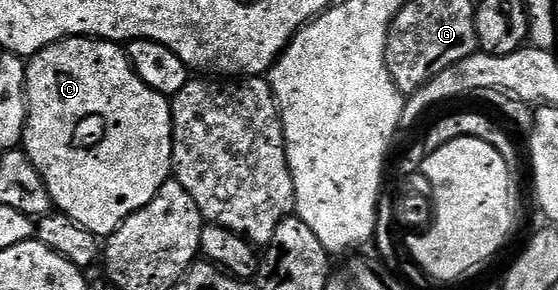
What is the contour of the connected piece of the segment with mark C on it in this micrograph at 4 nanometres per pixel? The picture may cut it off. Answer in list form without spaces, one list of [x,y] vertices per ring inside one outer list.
[[[69,36],[66,40],[58,40],[56,44],[50,44],[48,48],[43,48],[36,56],[27,60],[27,125],[21,148],[31,159],[33,166],[37,166],[51,195],[52,205],[69,218],[73,218],[73,222],[77,222],[85,230],[89,230],[100,238],[106,238],[119,229],[121,222],[125,222],[125,218],[129,218],[137,210],[141,210],[149,202],[153,202],[153,198],[159,193],[165,181],[172,179],[171,100],[157,90],[145,86],[145,82],[141,82],[126,51],[116,41],[96,40],[90,36]]]

